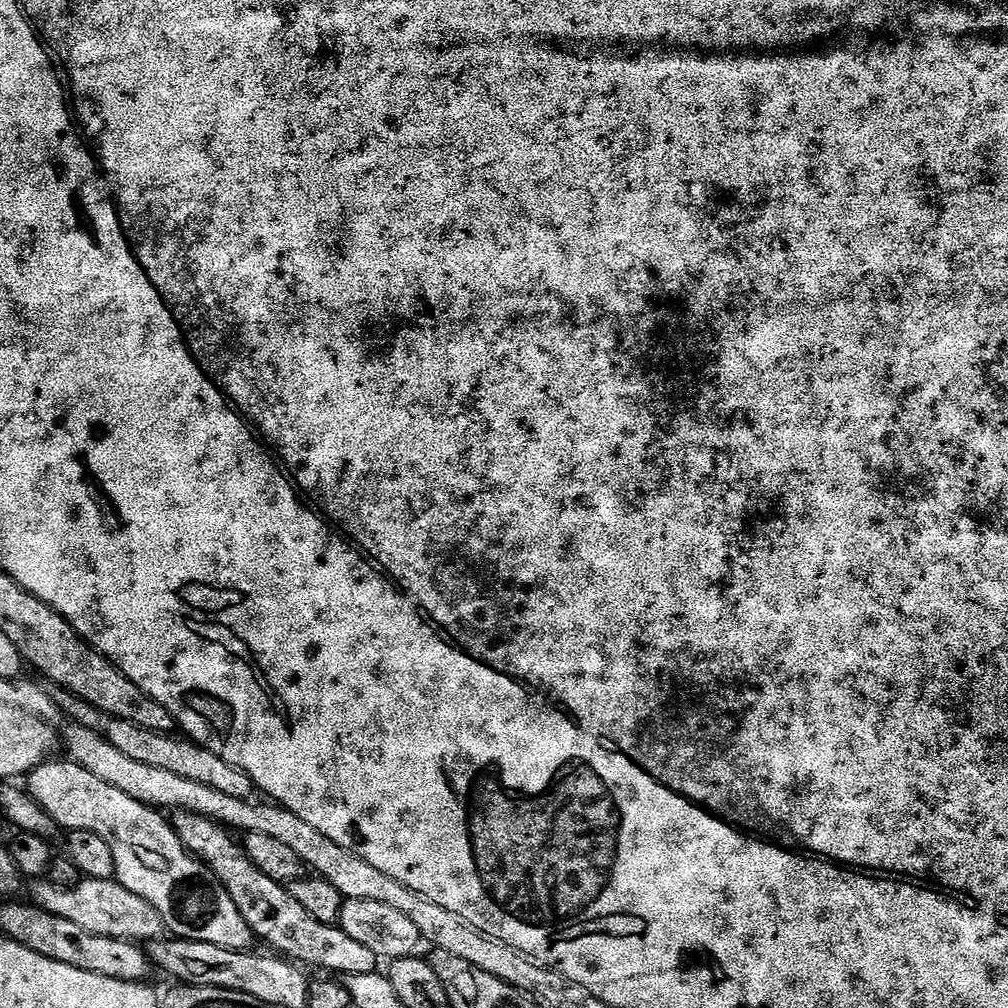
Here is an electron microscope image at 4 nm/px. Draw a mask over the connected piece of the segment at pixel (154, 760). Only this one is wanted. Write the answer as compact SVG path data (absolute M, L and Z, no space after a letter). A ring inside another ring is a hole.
M48 684L47 691L53 702L60 707L61 713L74 724L80 724L86 730L94 730L99 736L104 736L126 758L134 758L134 762L142 762L142 766L158 766L158 770L170 770L170 774L178 774L178 778L186 778L190 782L202 782L202 786L210 786L214 790L222 790L222 794L230 794L230 798L252 800L254 785L252 779L242 770L230 766L218 754L206 750L202 745L183 735L172 735L166 732L146 730L142 726L134 726L134 722L126 722L122 718L112 718L102 710L90 706L82 698L59 688L56 684Z

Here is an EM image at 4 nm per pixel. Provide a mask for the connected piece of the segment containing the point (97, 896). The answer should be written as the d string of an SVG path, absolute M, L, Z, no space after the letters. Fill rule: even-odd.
M36 878L31 881L31 903L46 910L50 914L58 914L58 918L66 918L82 926L82 930L90 930L90 934L102 934L106 938L118 938L133 942L151 942L165 935L166 929L162 918L138 894L130 894L126 886L116 879L90 880L81 879L73 888L59 888L55 882L47 878Z

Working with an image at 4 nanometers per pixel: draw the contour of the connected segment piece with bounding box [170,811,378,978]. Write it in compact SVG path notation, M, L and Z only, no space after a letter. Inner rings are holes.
M177 811L173 816L176 817L171 817L170 823L184 847L215 874L222 886L226 886L234 906L238 906L257 941L265 940L273 953L300 966L309 964L312 968L321 968L324 974L345 978L377 971L378 957L374 950L350 938L336 924L318 922L318 918L302 910L285 885L274 882L274 878L266 878L266 874L248 860L243 843L223 824L196 816L193 812Z

